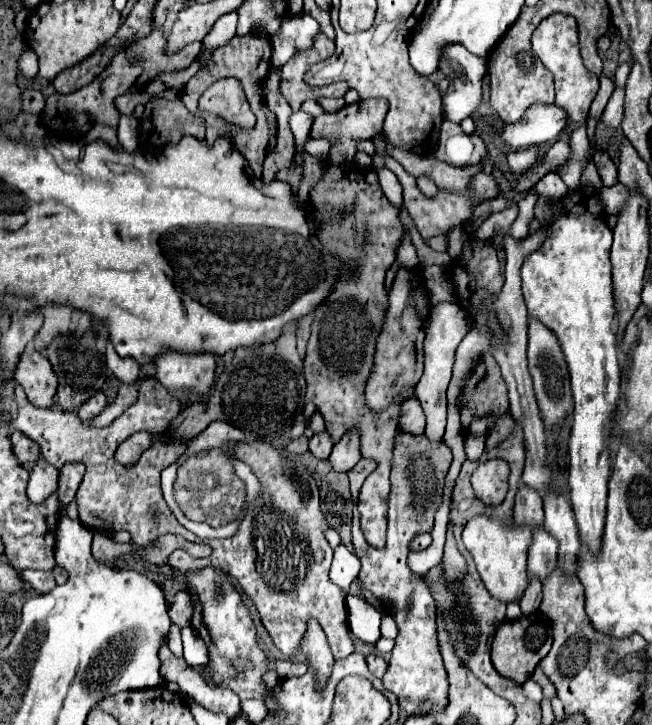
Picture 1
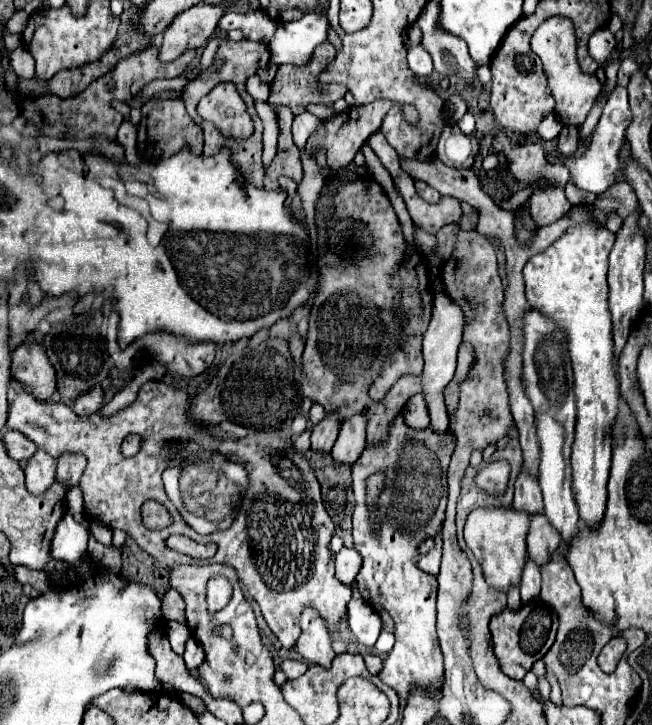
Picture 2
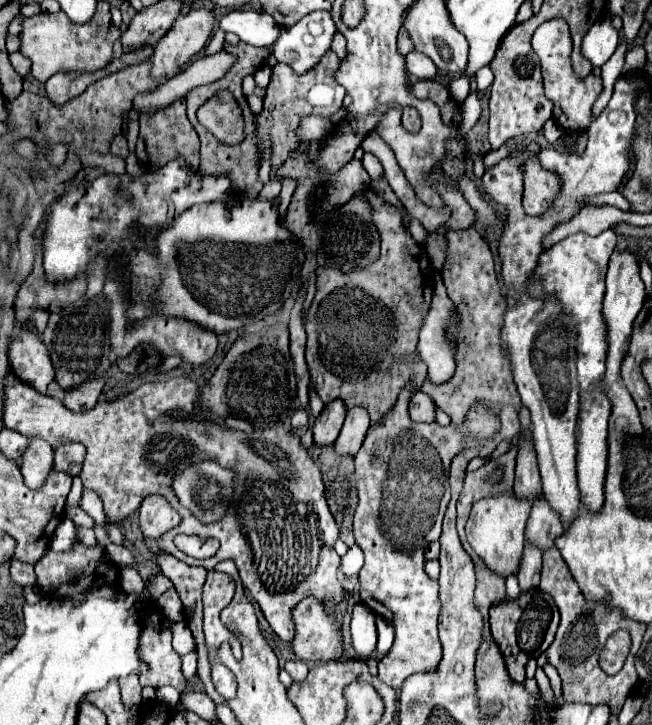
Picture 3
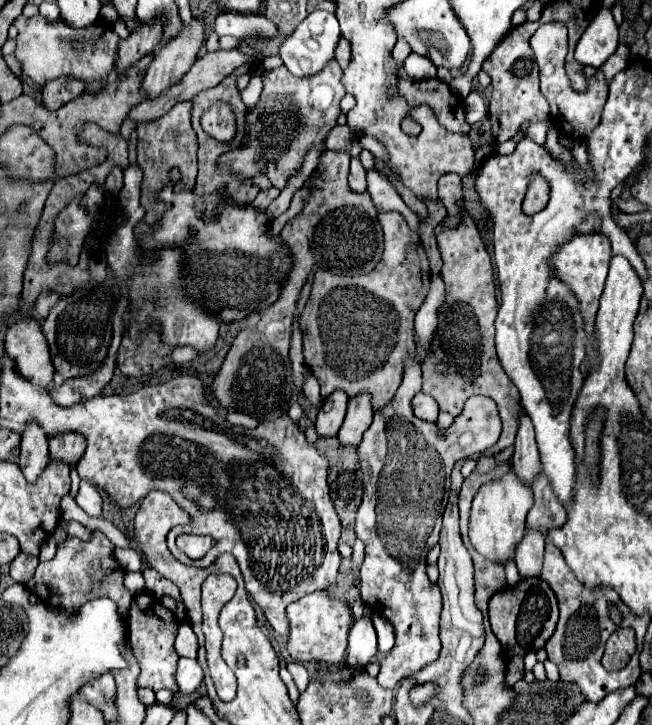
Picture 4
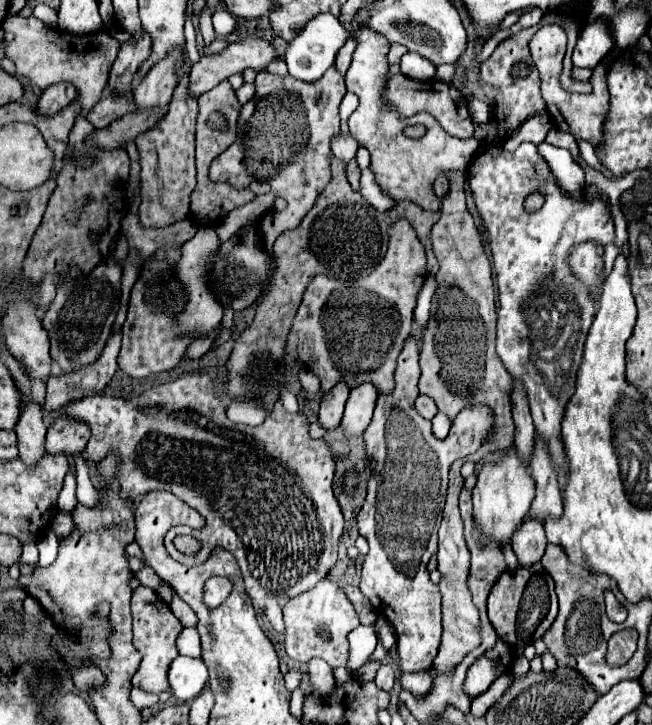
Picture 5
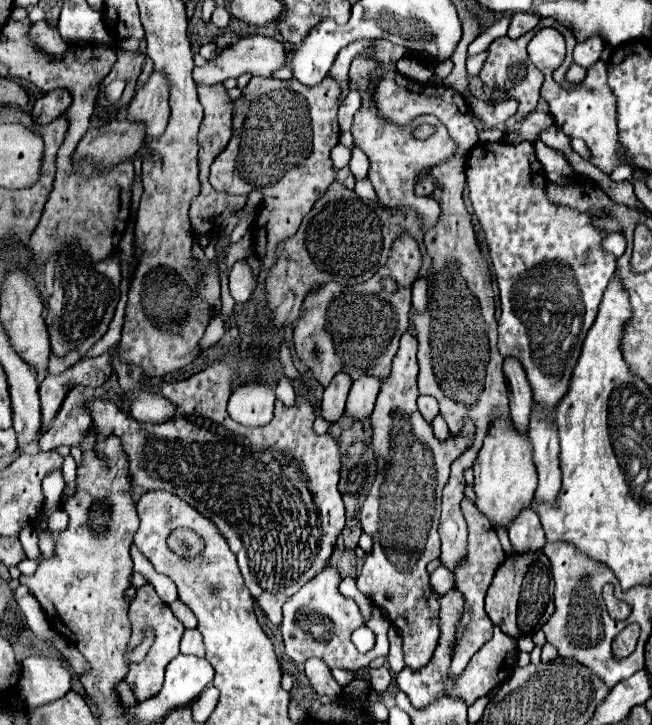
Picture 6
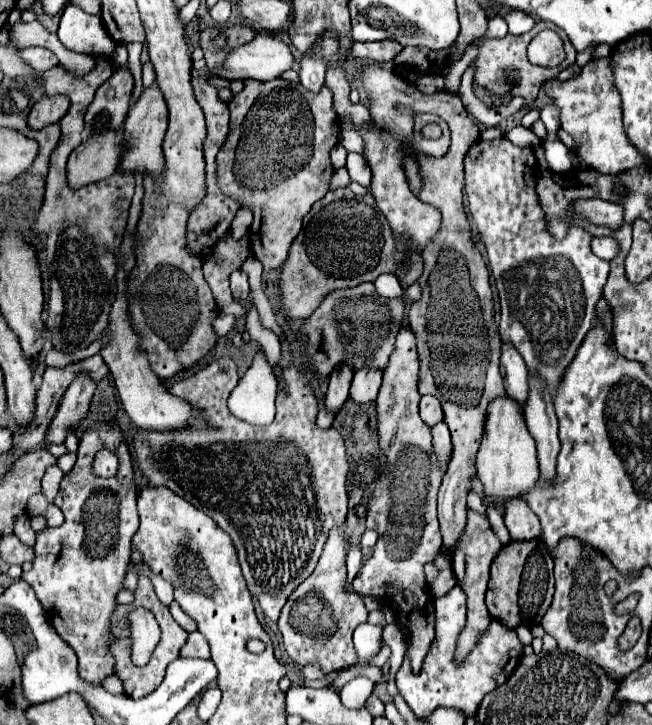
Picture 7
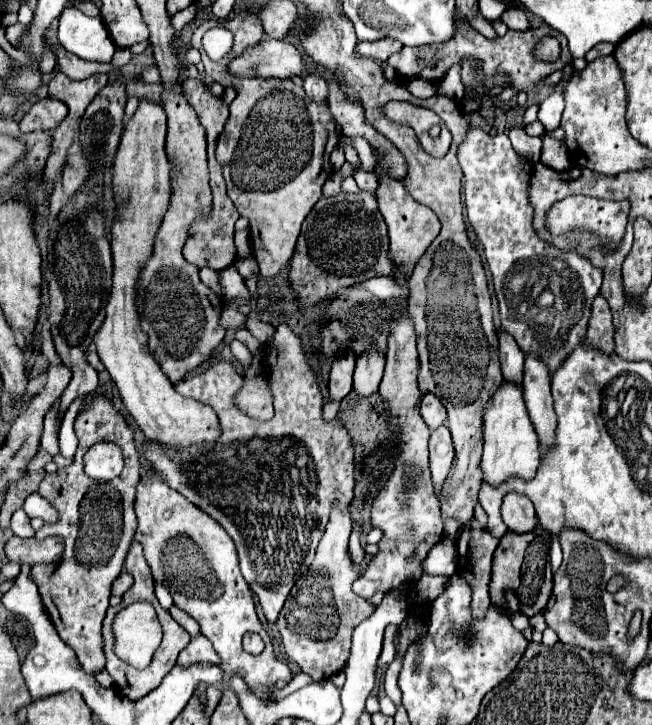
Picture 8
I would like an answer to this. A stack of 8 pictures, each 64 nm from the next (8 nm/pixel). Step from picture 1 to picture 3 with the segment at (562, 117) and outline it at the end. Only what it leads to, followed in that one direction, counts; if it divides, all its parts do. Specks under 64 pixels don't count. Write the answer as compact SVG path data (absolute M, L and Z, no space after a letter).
M550 118L550 120L544 124L544 138L546 138L548 142L556 142L556 140L560 138L560 134L562 134L562 128L556 126L556 120Z

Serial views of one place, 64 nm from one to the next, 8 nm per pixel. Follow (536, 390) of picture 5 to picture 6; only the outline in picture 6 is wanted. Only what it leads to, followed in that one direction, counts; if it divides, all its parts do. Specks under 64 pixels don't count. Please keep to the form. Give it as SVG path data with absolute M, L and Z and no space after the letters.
M508 142L476 144L466 160L466 178L472 208L486 236L492 270L500 288L498 350L502 358L516 358L522 364L532 386L534 402L540 404L548 420L554 422L554 408L568 392L582 342L594 324L602 294L616 270L616 256L602 248L602 240L608 232L592 224L590 212L558 206L544 196L544 184L548 184L548 180L532 142L522 142L518 146Z

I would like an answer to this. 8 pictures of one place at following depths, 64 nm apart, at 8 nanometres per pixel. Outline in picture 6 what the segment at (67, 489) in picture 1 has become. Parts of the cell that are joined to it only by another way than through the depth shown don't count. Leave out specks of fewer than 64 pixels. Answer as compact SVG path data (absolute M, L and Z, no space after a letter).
M74 388L62 408L58 410L52 426L40 438L40 450L56 450L58 446L82 446L84 438L90 434L92 418L84 408L82 388Z

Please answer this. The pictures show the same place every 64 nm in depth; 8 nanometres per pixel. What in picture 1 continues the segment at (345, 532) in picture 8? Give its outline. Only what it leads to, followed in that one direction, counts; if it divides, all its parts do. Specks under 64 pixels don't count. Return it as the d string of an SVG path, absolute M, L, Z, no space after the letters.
M314 618L308 622L308 630L302 638L302 648L300 650L306 656L310 668L316 672L316 684L320 688L324 688L324 684L328 682L328 678L332 674L334 656L330 652L324 630L320 628L320 624Z

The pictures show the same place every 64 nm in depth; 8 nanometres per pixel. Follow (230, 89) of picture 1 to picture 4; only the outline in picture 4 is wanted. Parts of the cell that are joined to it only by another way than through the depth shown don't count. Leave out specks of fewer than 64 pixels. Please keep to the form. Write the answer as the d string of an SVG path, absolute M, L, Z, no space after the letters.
M224 102L212 104L212 108L208 108L204 112L204 116L200 118L200 124L202 124L204 132L208 132L212 138L216 138L220 142L228 144L236 136L236 116L234 116L232 108L228 108L228 104L224 104Z

